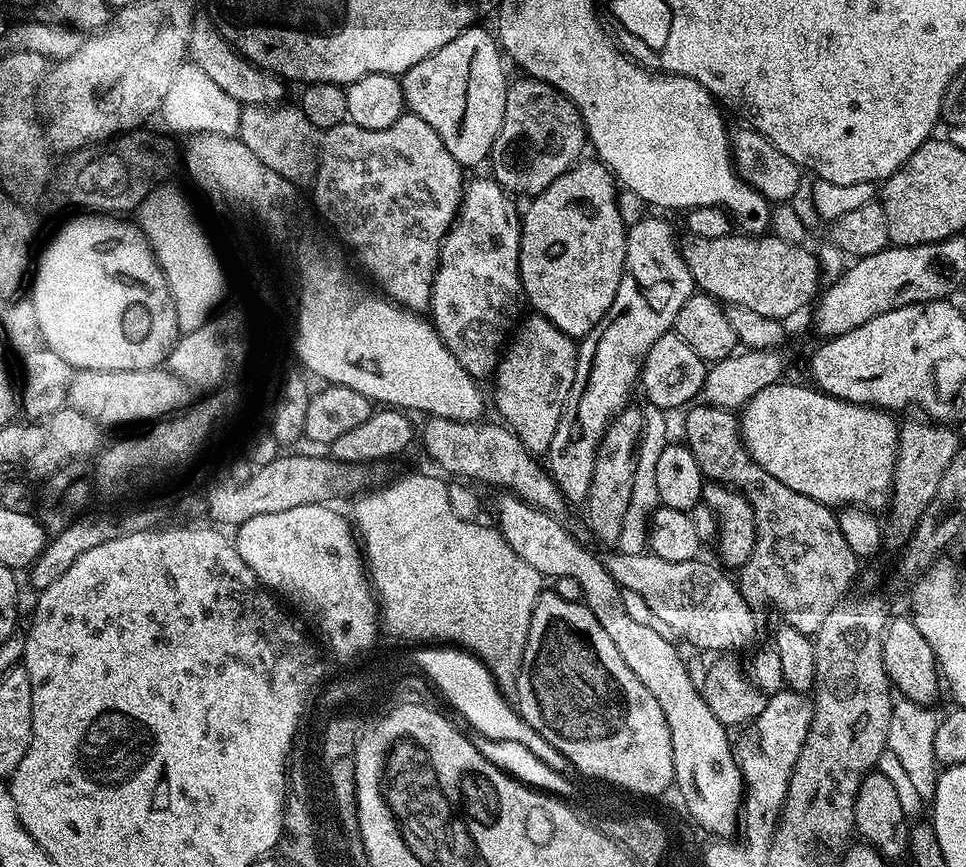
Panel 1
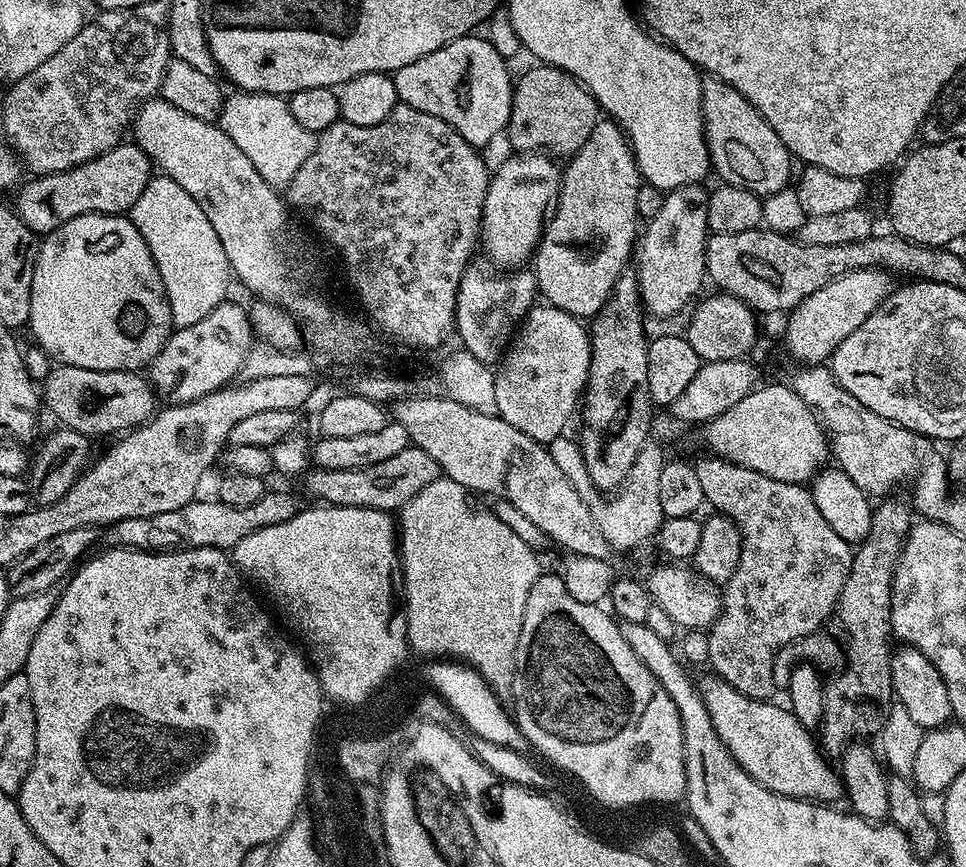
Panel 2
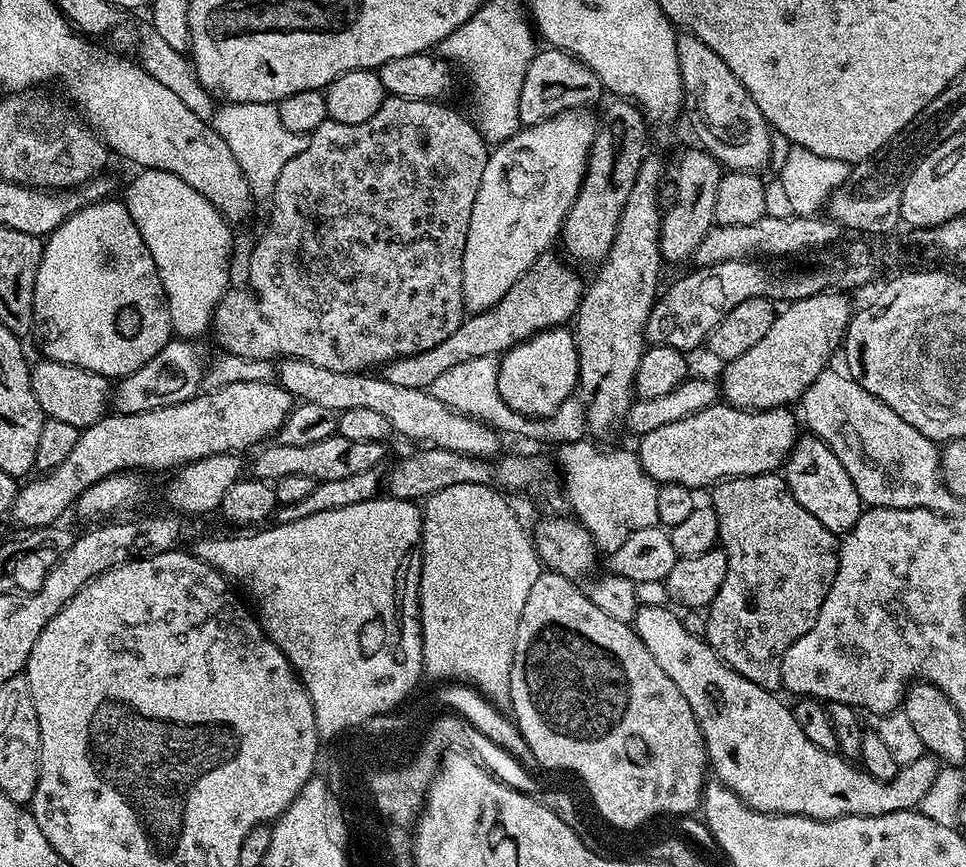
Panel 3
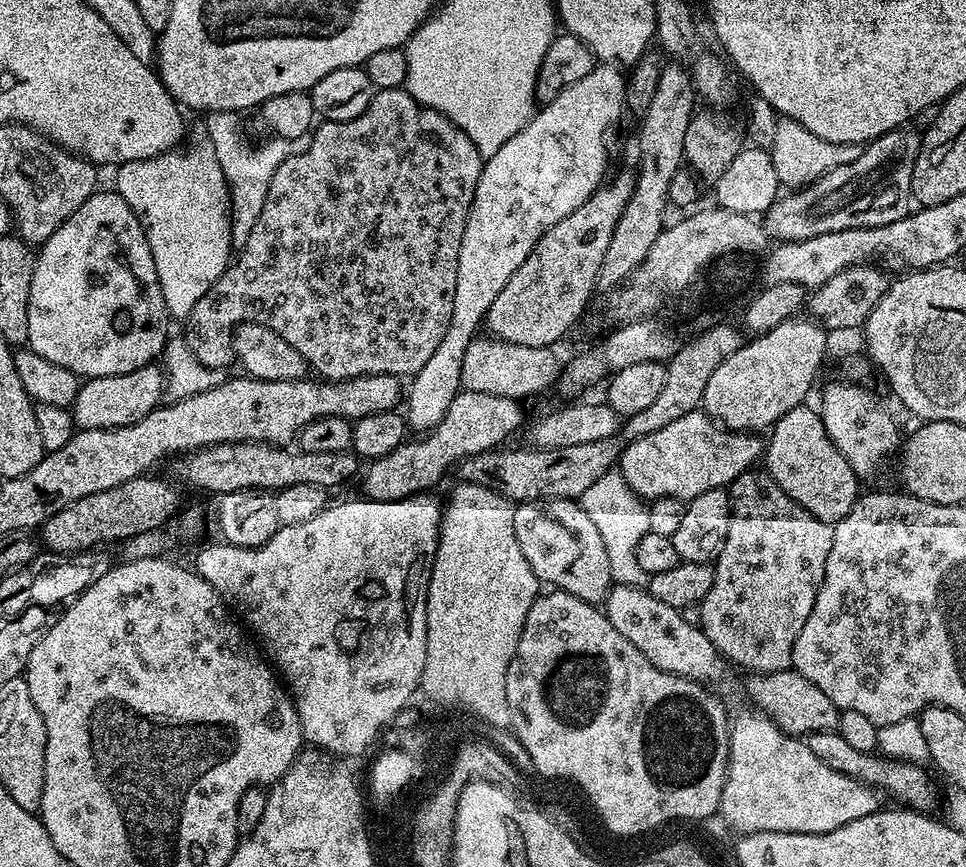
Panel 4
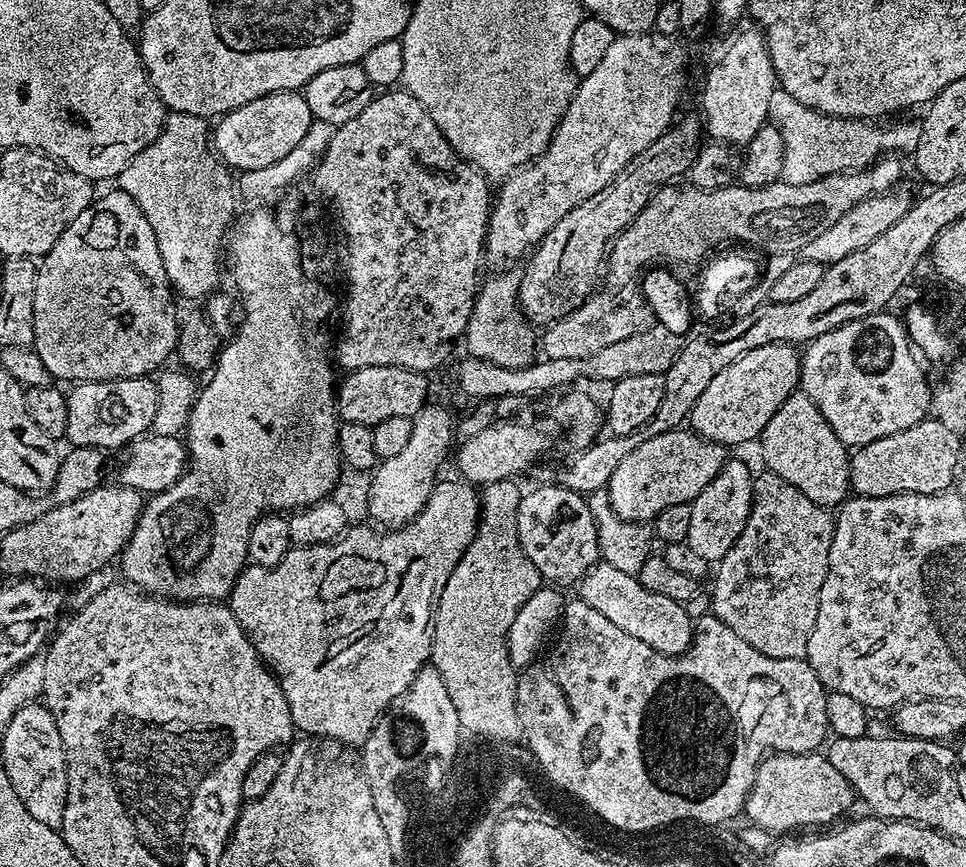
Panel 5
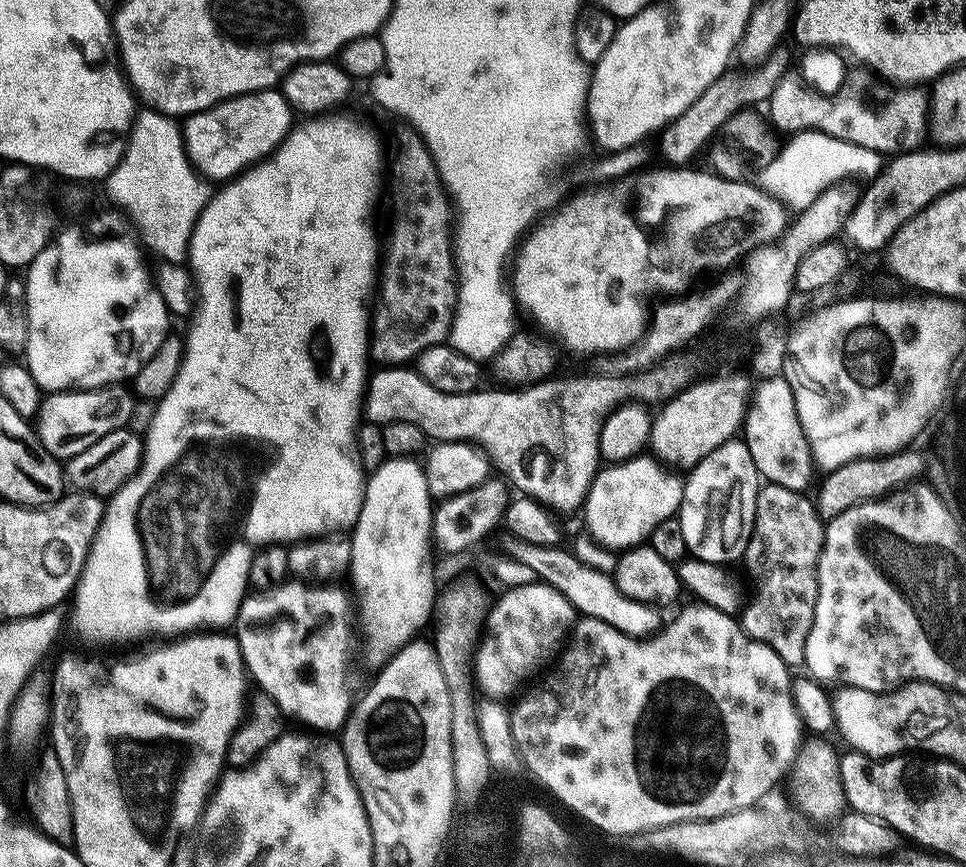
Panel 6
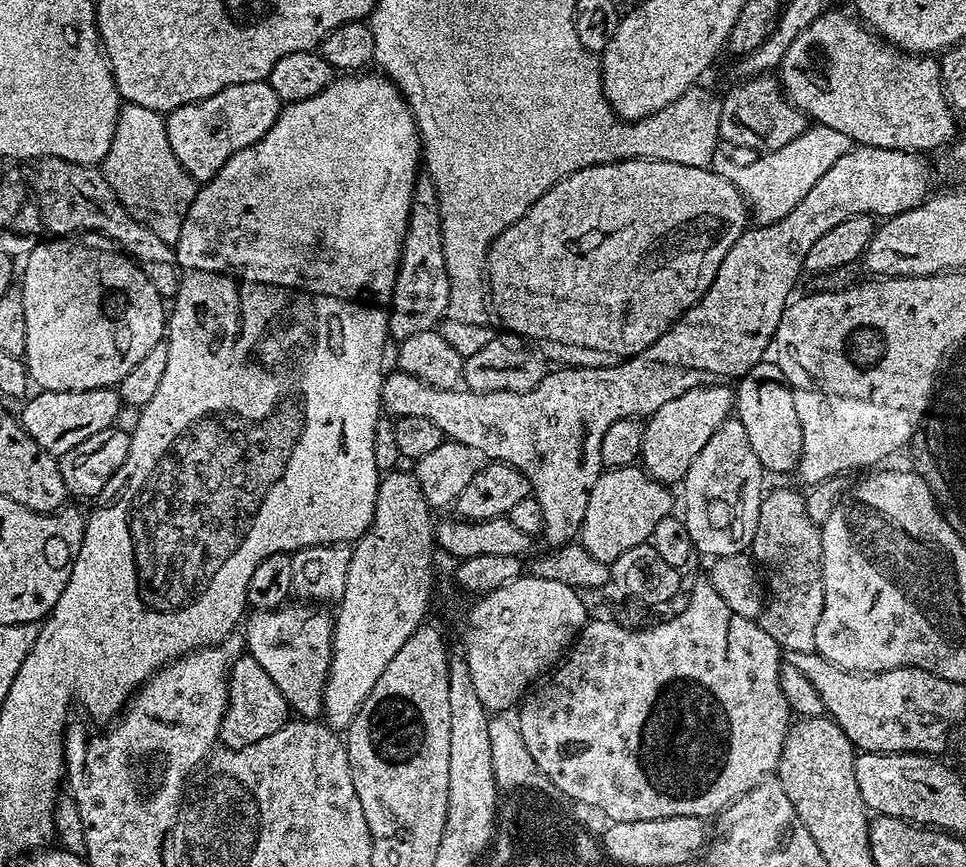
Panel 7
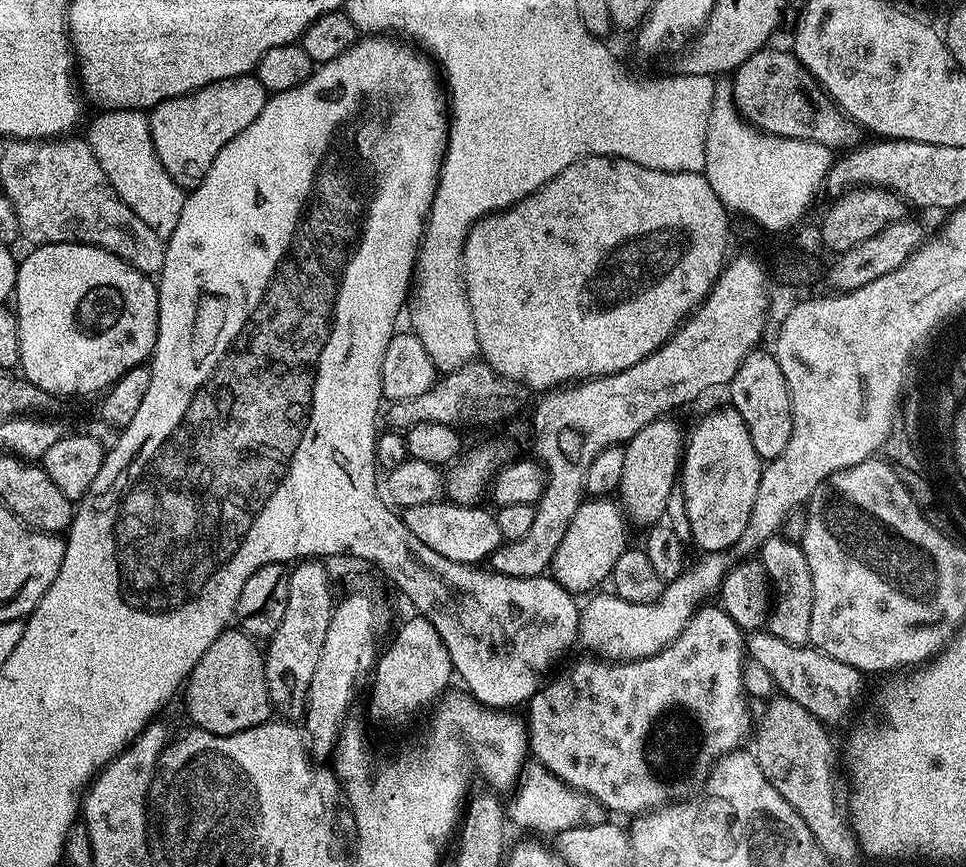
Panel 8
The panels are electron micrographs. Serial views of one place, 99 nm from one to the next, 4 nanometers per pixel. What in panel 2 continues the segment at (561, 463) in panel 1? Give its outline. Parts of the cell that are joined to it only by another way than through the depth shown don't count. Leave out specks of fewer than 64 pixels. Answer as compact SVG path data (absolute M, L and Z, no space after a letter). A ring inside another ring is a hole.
M703 183L673 188L665 195L658 218L647 221L638 236L634 271L640 282L643 307L656 316L672 316L683 310L692 295L706 284L704 247L710 231L707 224L709 189Z

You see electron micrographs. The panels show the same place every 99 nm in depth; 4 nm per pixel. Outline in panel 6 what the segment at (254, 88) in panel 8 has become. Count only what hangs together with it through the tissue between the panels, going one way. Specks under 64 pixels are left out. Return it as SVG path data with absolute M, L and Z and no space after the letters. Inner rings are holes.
M265 90L235 96L213 108L193 112L183 121L184 149L188 151L192 167L201 176L209 181L224 182L271 156L293 127L292 116L294 110L288 105L283 91Z

